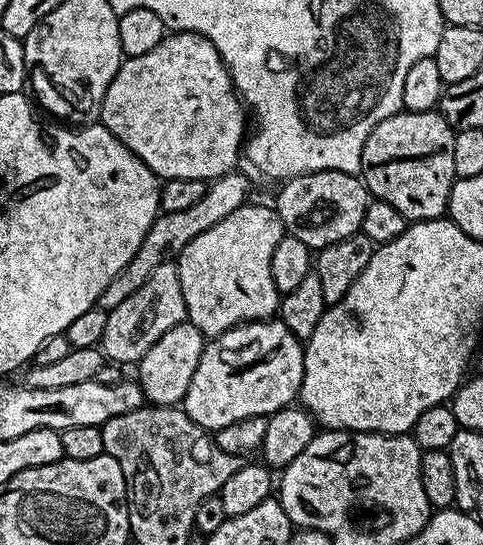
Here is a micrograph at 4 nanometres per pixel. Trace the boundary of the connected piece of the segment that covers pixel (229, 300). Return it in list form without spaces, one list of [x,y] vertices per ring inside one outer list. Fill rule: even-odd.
[[[253,205],[235,208],[231,216],[223,216],[223,220],[211,224],[207,232],[199,232],[199,236],[195,236],[195,240],[191,240],[175,259],[179,284],[183,288],[186,319],[203,335],[216,336],[242,322],[269,320],[278,313],[282,295],[275,288],[275,276],[271,276],[271,256],[275,256],[275,247],[286,234],[285,225],[272,205]]]

